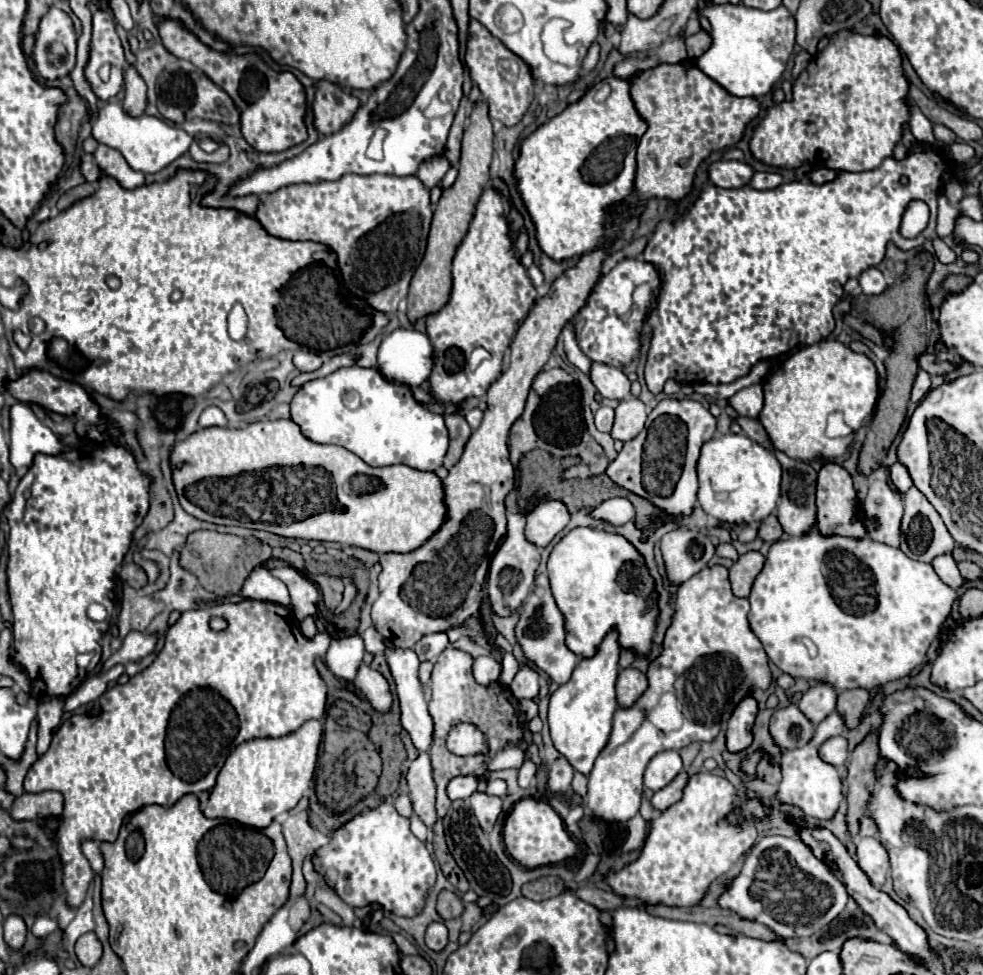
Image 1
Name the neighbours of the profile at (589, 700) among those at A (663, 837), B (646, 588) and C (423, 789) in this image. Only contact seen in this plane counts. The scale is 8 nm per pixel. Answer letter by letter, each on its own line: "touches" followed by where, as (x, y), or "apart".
A: apart
B: touches (601, 643)
C: apart

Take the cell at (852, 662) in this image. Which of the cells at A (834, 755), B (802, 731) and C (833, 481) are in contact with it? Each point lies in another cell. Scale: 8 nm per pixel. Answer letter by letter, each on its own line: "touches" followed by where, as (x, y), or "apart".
A: apart
B: apart
C: touches (837, 534)

